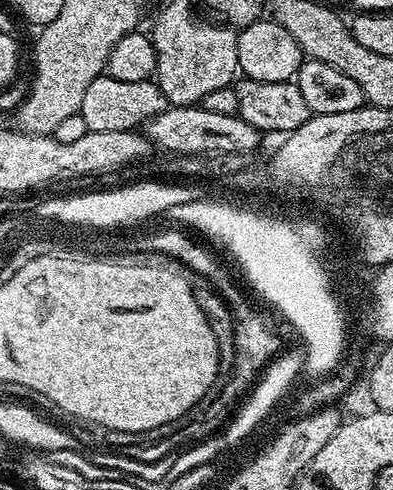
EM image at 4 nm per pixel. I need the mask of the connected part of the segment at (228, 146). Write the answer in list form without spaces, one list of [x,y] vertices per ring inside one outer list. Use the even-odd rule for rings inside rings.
[[[173,105],[144,122],[142,132],[153,146],[165,154],[173,153],[229,153],[242,151],[255,154],[262,135],[246,119],[238,115],[218,115],[200,105]],[[162,148],[162,149],[160,149]]]

